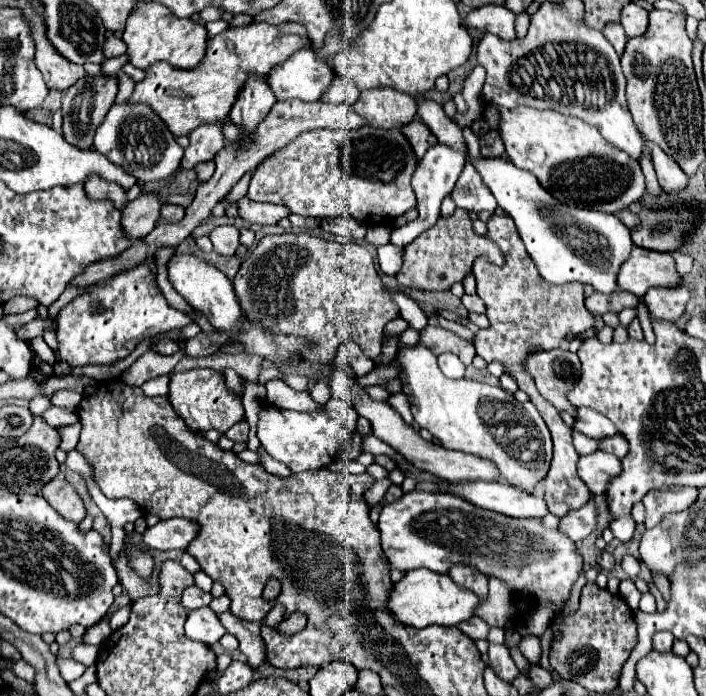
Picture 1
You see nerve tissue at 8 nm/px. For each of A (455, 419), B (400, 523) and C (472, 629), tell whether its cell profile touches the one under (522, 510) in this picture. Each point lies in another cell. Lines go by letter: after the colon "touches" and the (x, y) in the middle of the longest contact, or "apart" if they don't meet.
A: touches (515, 486)
B: touches (491, 510)
C: apart

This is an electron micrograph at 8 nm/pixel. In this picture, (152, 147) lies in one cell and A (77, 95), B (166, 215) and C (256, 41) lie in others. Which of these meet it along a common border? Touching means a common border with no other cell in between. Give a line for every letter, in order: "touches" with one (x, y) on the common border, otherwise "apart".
A: touches (101, 123)
B: apart
C: touches (155, 115)

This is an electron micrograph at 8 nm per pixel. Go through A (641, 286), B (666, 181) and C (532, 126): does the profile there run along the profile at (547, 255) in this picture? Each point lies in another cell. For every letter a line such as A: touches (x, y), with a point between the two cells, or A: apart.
A: touches (619, 268)
B: apart
C: touches (552, 195)

